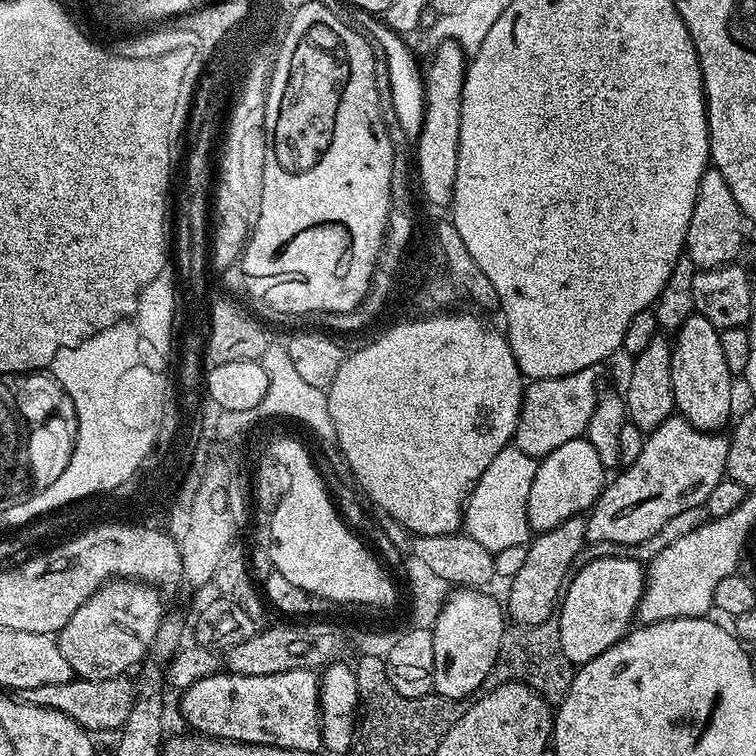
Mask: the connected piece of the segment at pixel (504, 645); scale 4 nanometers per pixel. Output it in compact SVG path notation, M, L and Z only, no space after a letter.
M556 618L542 622L541 624L516 624L504 629L504 637L498 650L498 658L490 670L490 674L484 679L484 688L497 688L500 684L507 684L509 680L516 680L519 684L529 684L549 702L559 702L570 690L574 675L574 665L567 660L562 652L561 639L559 637L559 622Z

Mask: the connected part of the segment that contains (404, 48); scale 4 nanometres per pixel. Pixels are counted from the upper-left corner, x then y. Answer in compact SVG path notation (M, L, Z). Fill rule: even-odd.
M351 4L345 5L345 9L338 8L336 13L344 25L348 25L350 29L354 29L358 33L363 33L365 37L371 38L381 46L383 53L386 54L387 74L390 75L391 104L394 106L394 112L398 117L398 124L408 139L416 139L420 135L424 121L424 79L421 67L418 68L411 50L403 41L405 39L373 13L368 13L364 9L356 8Z

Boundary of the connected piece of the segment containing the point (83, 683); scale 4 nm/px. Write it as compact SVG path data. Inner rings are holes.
M127 675L115 676L109 680L81 680L74 678L70 682L54 682L54 686L38 686L31 689L31 703L49 708L69 716L89 733L112 732L124 727L132 703L136 697L133 681Z

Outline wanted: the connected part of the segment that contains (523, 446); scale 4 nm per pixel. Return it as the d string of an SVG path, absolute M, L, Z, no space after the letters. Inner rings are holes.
M599 367L578 370L565 376L546 376L536 378L525 387L522 406L516 423L514 446L522 450L522 454L530 454L537 458L549 456L554 450L567 448L585 435L590 422L590 414L594 414L596 401L602 395L600 389Z

